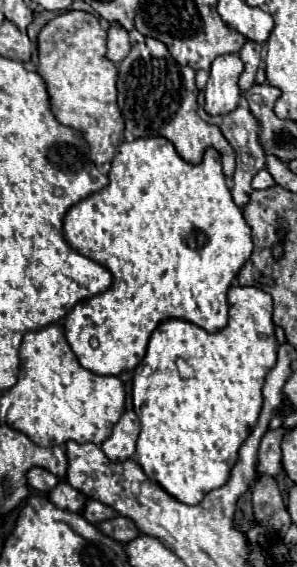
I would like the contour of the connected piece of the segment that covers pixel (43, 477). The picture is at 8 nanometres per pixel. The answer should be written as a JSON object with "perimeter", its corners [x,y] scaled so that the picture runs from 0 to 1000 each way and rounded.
{"perimeter":[[[111,824],[111,827],[98,827],[98,834],[91,834],[91,845],[98,845],[98,855],[111,859],[111,862],[125,862],[125,866],[138,866],[138,869],[165,869],[205,845],[199,841],[185,841],[185,838],[172,838],[165,831],[152,831],[152,827],[131,827],[131,824]]]}

